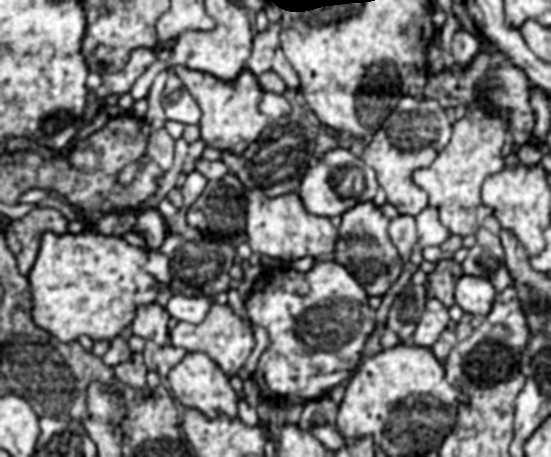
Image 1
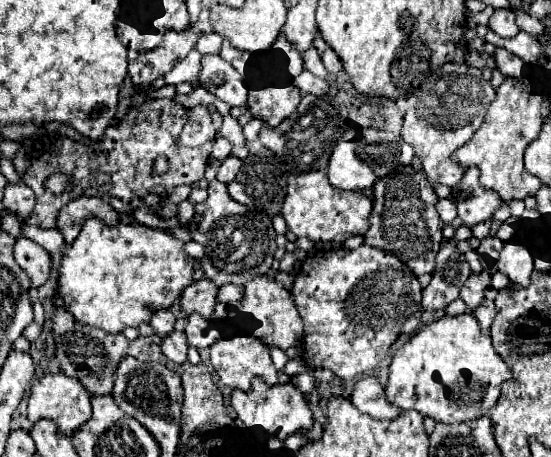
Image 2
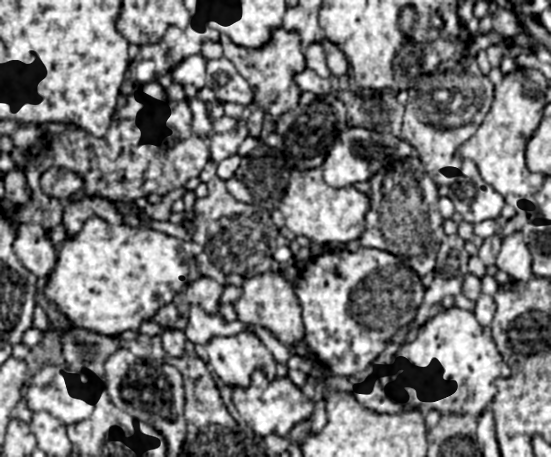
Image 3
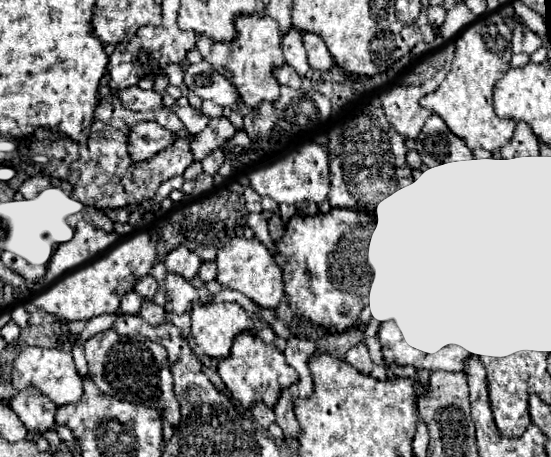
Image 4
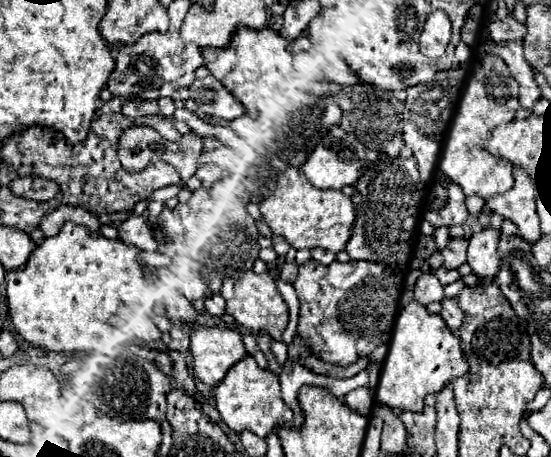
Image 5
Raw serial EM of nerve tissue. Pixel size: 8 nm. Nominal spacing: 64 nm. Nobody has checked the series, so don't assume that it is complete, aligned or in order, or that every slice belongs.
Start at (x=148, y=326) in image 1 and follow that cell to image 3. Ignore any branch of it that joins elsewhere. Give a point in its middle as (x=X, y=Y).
(x=207, y=293)

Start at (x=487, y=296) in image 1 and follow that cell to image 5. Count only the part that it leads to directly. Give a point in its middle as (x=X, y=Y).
(x=483, y=259)

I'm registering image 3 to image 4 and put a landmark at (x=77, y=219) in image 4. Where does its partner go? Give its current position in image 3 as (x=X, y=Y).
(x=91, y=210)

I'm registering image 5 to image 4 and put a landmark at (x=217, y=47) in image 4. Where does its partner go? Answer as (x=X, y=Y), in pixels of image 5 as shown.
(x=220, y=63)

